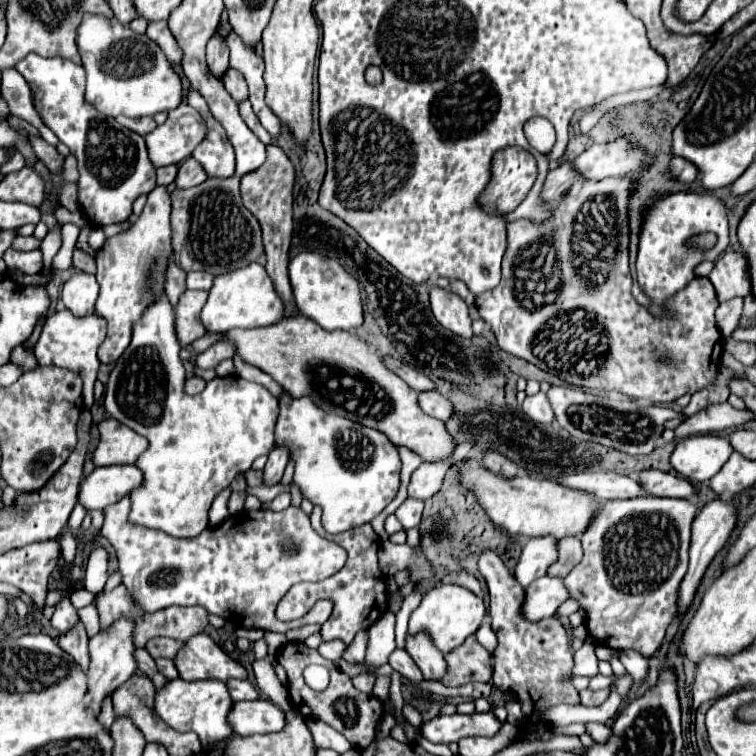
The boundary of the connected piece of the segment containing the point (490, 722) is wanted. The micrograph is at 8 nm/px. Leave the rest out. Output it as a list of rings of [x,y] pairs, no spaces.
[[[492,712],[486,714],[454,714],[454,716],[436,716],[430,722],[422,724],[422,734],[430,740],[430,742],[442,742],[442,744],[450,744],[450,742],[460,742],[462,738],[468,736],[494,736],[498,732],[498,726],[502,726],[502,722],[496,720],[496,716]]]

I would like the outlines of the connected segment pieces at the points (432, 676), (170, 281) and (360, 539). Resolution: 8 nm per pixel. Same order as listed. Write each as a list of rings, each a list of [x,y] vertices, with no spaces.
[[[418,634],[418,638],[406,638],[406,652],[412,656],[420,672],[424,674],[424,680],[440,682],[446,674],[446,660],[440,650],[434,648],[430,638],[426,634]]]
[[[170,260],[170,270],[166,272],[166,296],[174,308],[178,306],[178,298],[182,296],[182,290],[186,290],[186,272],[180,270]]]
[[[314,506],[312,514],[310,514],[310,520],[312,520],[312,528],[336,542],[338,546],[342,546],[346,552],[348,552],[348,560],[344,564],[344,568],[340,572],[336,572],[334,576],[326,578],[324,580],[324,588],[320,586],[320,598],[328,598],[334,602],[334,612],[332,616],[328,618],[328,622],[322,626],[322,638],[324,640],[332,640],[332,638],[340,638],[344,640],[346,644],[352,642],[352,638],[360,632],[360,630],[366,630],[370,628],[386,610],[388,610],[388,592],[386,592],[386,576],[380,572],[378,568],[378,558],[376,558],[376,552],[378,552],[378,544],[380,544],[380,538],[376,536],[376,532],[372,530],[370,524],[362,524],[358,528],[352,528],[352,530],[346,530],[342,534],[328,534],[322,524],[320,524],[320,516],[322,516],[322,508],[320,506]]]

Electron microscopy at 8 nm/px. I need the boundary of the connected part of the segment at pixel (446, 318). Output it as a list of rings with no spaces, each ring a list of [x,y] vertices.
[[[434,286],[430,290],[430,306],[436,316],[436,320],[450,332],[462,336],[462,338],[472,338],[472,318],[466,302],[444,288]]]

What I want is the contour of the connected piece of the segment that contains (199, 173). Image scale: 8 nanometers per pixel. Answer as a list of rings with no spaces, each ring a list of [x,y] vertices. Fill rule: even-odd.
[[[190,156],[188,160],[184,160],[178,166],[178,176],[174,180],[176,188],[190,188],[190,186],[198,186],[202,184],[202,180],[206,180],[206,172],[202,170],[202,166]]]

